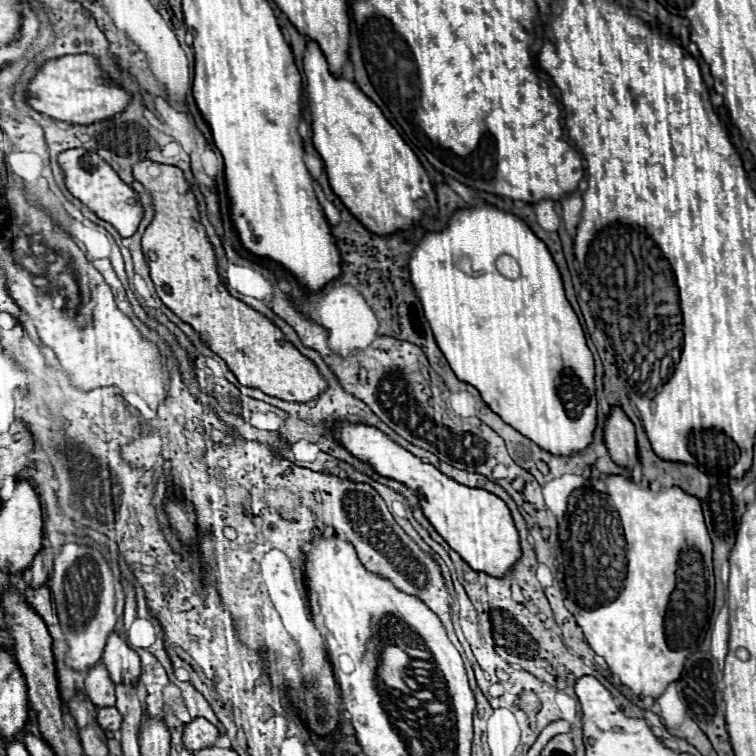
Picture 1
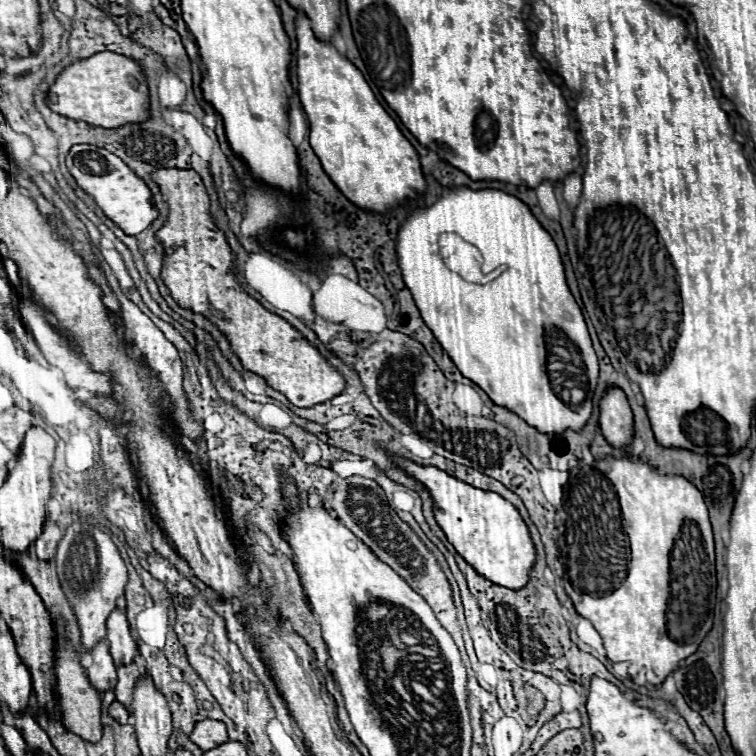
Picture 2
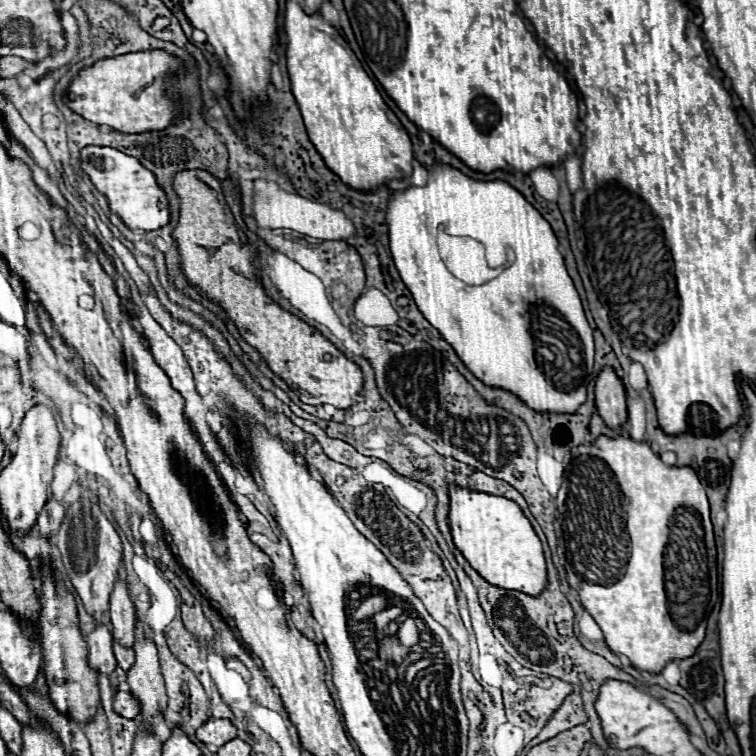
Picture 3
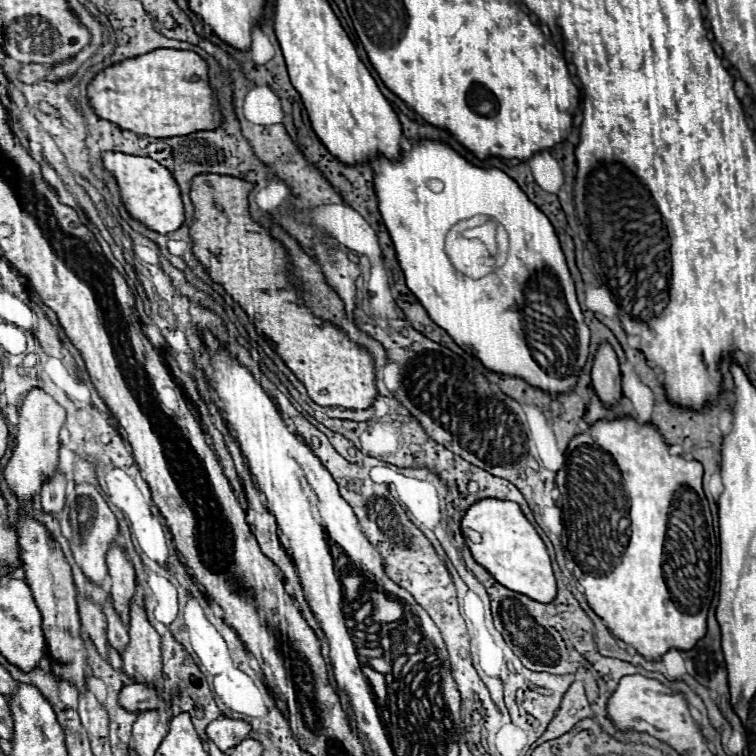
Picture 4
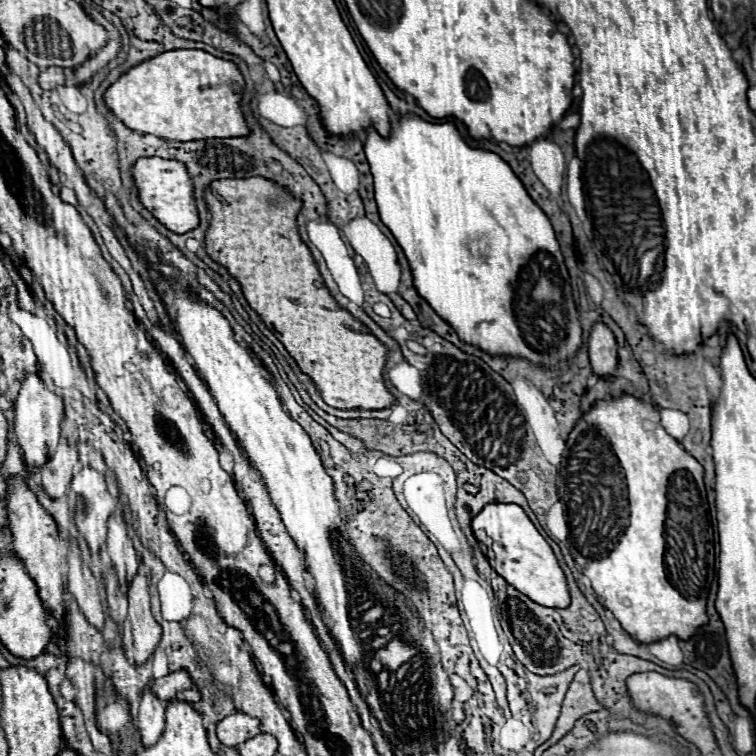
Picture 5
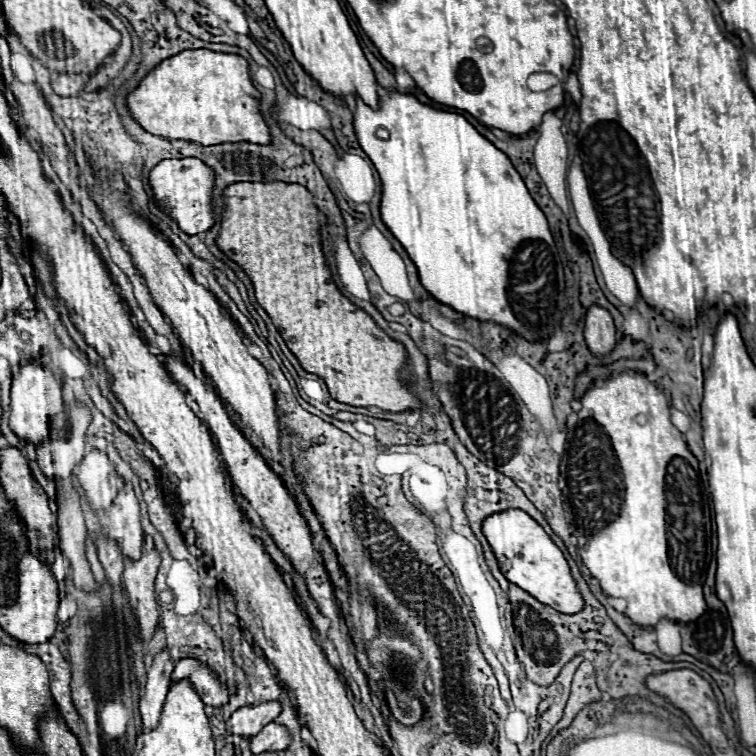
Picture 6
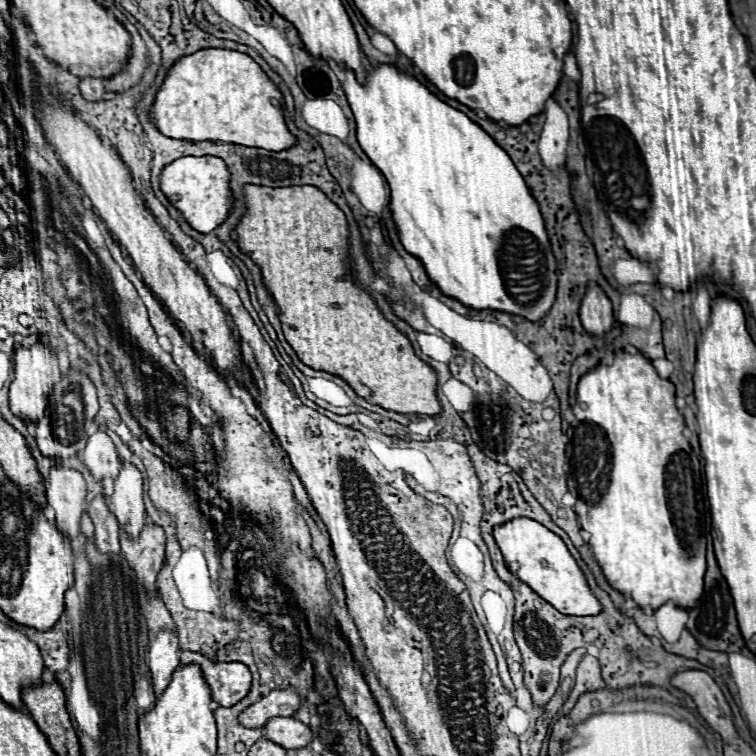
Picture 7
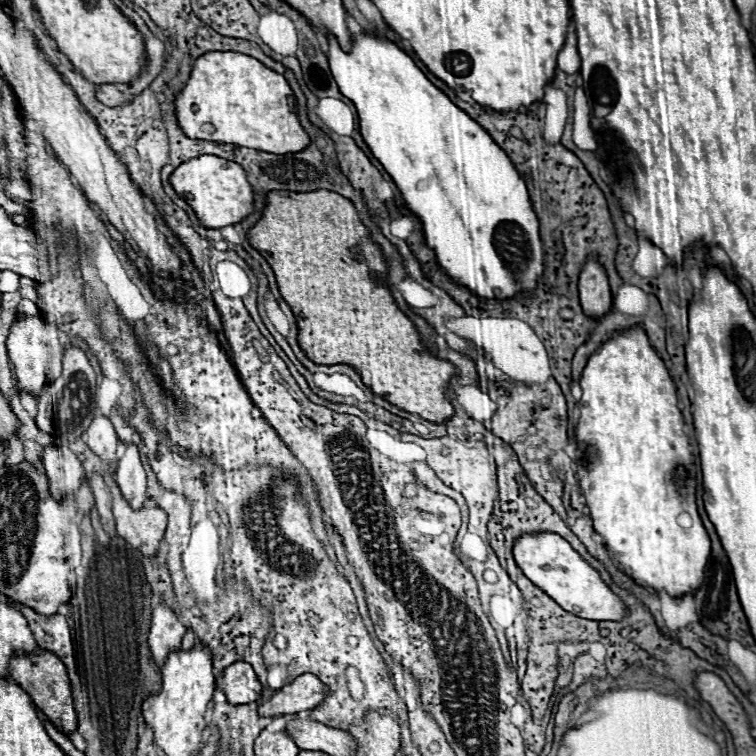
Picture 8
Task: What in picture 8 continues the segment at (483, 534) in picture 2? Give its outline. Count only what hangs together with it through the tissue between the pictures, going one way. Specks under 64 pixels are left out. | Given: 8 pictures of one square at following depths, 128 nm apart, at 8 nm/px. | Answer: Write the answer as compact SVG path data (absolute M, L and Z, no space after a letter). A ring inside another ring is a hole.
M536 532L526 534L514 544L514 558L522 572L550 598L554 598L564 610L590 620L620 622L628 616L626 602L606 586L600 572L592 568L562 536Z

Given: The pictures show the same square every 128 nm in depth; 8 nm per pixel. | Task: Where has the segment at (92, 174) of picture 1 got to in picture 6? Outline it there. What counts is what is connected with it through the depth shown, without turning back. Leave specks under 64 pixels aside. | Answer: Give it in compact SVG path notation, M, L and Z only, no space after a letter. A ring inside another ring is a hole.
M172 158L172 160L162 160L150 172L150 186L154 190L156 204L160 208L164 208L166 214L172 216L180 224L180 230L184 230L186 234L208 232L214 226L214 204L212 204L214 170L210 170L210 166L206 166L202 160L198 160L198 158Z

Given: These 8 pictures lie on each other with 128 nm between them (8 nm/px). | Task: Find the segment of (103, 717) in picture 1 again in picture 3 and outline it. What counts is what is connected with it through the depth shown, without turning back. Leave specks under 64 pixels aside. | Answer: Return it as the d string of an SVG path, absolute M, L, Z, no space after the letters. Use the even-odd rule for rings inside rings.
M116 692L114 696L114 712L122 718L132 720L140 712L140 702L132 692Z

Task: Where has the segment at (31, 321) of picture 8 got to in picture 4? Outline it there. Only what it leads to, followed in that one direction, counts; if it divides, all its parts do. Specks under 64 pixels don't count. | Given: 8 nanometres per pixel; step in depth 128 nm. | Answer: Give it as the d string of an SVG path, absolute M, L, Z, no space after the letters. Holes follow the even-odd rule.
M32 388L26 394L26 398L20 406L20 420L18 420L18 434L14 440L16 442L14 454L4 470L8 486L16 494L18 502L32 500L40 492L42 484L54 474L56 464L58 464L58 448L60 448L58 434L60 434L64 420L66 420L64 408L52 396L48 396L44 390Z

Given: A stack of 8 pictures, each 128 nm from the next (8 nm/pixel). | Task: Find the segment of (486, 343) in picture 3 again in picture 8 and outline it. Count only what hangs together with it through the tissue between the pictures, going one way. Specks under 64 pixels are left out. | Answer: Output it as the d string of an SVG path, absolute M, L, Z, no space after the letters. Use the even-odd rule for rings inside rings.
M378 32L354 34L350 52L344 52L332 34L326 38L330 70L340 92L356 106L360 134L400 188L408 210L422 220L424 238L436 252L440 268L456 284L470 288L472 294L482 298L516 298L516 294L532 294L536 282L544 274L544 250L526 184L510 158L490 134L438 90L416 66L412 56L398 48L388 36L380 36Z

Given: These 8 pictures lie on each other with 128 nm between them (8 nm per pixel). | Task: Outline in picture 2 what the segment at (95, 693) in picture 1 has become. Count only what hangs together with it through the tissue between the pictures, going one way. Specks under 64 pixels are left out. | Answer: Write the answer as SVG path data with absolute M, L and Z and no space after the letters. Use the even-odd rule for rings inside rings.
M100 640L92 650L92 666L86 668L86 674L92 682L92 686L104 694L106 690L114 688L116 686L116 666L114 666L114 660L110 658L110 648L108 648L108 642L106 640Z

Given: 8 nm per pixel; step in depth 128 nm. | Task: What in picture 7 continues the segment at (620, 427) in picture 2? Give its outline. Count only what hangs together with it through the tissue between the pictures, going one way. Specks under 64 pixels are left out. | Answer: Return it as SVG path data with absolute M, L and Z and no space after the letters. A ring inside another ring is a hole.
M590 284L586 288L586 294L580 304L580 320L582 326L594 336L604 336L606 332L610 332L614 324L612 302L598 284Z

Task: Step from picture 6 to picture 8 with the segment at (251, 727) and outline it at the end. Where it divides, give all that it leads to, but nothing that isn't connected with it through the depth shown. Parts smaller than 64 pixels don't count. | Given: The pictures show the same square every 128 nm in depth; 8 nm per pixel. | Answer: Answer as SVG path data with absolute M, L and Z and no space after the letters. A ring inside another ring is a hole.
M302 674L288 686L282 686L266 704L258 708L262 716L286 716L298 714L302 710L314 710L314 706L322 704L322 698L330 688L316 678L314 674Z

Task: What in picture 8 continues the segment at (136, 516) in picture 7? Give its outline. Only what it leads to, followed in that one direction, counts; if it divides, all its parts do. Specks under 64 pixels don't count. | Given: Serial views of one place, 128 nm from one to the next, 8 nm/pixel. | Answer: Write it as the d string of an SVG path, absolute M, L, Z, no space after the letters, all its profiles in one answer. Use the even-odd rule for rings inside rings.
M128 444L124 456L118 462L116 468L116 482L122 492L122 496L130 502L132 508L140 508L148 496L146 496L146 472L140 462L140 454L136 444Z

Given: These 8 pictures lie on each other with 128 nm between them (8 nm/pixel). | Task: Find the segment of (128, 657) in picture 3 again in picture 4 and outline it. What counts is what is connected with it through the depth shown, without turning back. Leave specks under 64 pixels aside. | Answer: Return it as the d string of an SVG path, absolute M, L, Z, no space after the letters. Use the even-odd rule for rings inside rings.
M108 600L104 604L104 612L106 612L106 618L108 618L108 642L122 654L124 646L128 644L128 628L124 626L122 618L118 618L112 600Z

